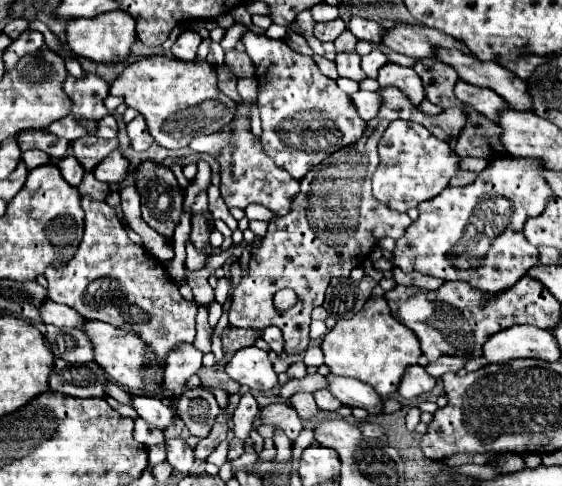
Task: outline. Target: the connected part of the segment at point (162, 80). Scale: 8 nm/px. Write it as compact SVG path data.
M148 56L132 62L124 68L124 72L110 84L110 94L122 96L128 108L134 108L138 114L144 116L150 136L156 144L164 148L186 148L192 138L202 134L212 134L222 130L234 118L234 100L222 94L216 86L216 70L208 62L180 62L172 56Z

